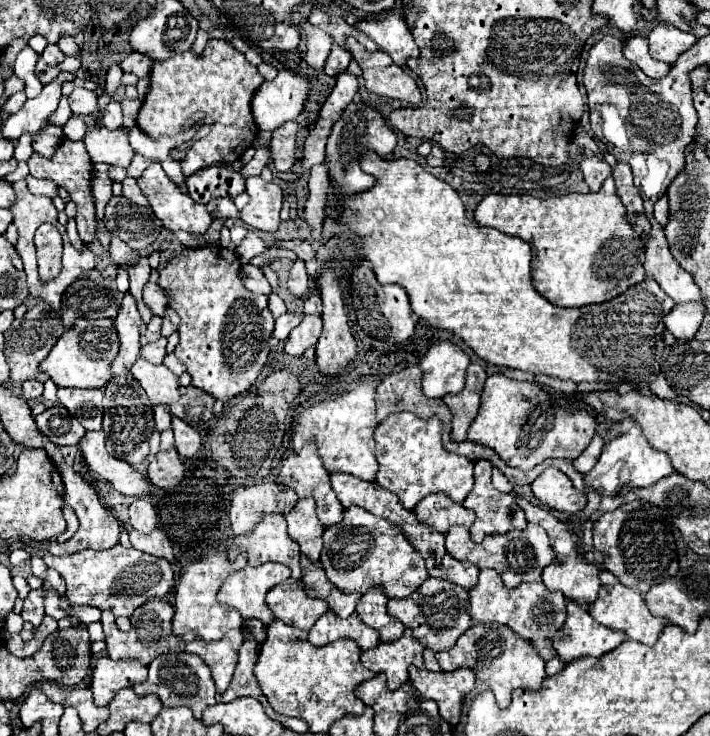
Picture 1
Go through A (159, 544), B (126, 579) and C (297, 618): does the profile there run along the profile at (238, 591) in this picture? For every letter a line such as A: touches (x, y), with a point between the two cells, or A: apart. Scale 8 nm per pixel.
A: apart
B: apart
C: touches (265, 598)

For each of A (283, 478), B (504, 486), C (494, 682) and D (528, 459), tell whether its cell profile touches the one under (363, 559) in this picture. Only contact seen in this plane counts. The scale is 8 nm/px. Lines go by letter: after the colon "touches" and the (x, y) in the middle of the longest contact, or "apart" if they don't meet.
A: touches (339, 522)
B: apart
C: apart
D: apart

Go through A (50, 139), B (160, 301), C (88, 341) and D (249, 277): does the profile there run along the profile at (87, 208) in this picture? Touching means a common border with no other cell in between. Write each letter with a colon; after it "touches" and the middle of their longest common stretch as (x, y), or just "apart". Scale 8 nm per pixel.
A: touches (53, 152)
B: apart
C: apart
D: apart

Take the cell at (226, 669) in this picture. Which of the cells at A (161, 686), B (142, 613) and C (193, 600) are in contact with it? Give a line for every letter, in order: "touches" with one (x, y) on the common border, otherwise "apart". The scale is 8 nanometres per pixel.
A: touches (207, 667)
B: touches (187, 643)
C: touches (218, 640)

